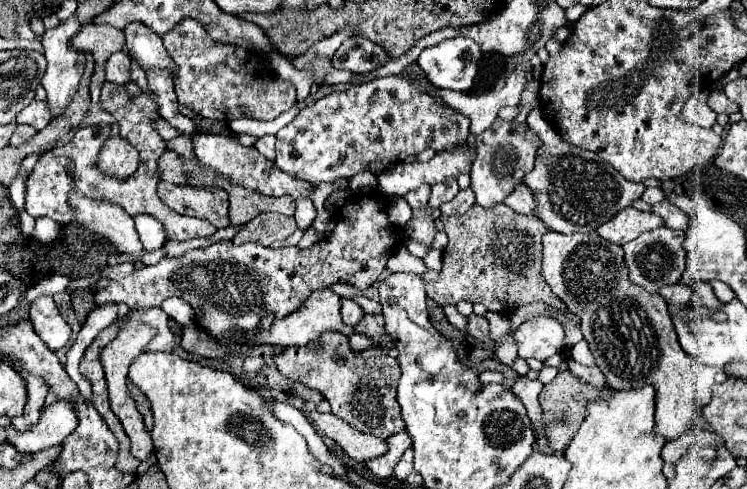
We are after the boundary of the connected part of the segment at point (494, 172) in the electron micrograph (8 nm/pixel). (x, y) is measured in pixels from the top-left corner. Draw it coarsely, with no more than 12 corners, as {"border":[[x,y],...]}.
{"border":[[505,119],[477,137],[471,187],[501,203],[533,169],[539,141]]}

